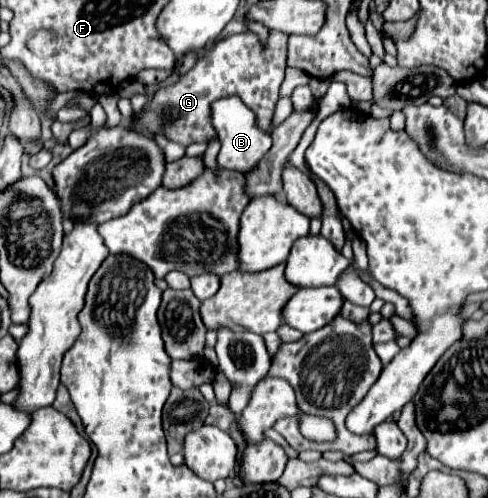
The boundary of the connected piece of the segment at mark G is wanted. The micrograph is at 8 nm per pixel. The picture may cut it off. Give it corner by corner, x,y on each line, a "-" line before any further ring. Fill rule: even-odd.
253,32
233,34
217,42
213,50
209,50
185,76
179,78
179,82
157,88
157,92
153,94
153,98
149,98
145,108
133,114
129,128
149,134
151,138
163,134
167,140
183,146
195,142
209,144
211,140
217,140
217,132
211,124
209,104
223,96
235,94
245,102
245,106
249,106
255,112
257,126
271,134
271,120
275,104
279,100
279,86
283,82
283,72
287,68
285,48
287,36
281,32
271,32
267,46
261,46

